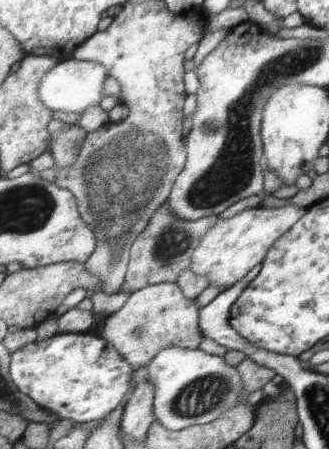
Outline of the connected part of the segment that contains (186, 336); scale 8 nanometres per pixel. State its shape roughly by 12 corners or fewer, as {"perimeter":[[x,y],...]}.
{"perimeter":[[180,283],[136,289],[102,327],[132,367],[200,349],[202,305]]}

